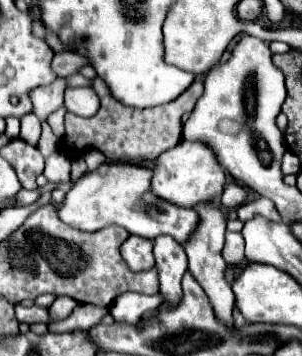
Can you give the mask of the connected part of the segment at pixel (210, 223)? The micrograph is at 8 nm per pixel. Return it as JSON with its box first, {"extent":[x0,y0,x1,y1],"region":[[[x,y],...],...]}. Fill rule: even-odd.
{"extent":[185,203,235,329],"region":[[[213,203],[213,207],[199,207],[199,227],[193,233],[193,237],[189,239],[189,243],[185,243],[185,251],[189,257],[189,273],[195,277],[195,281],[205,289],[211,307],[215,311],[215,317],[219,323],[223,323],[227,329],[235,329],[233,323],[233,305],[235,305],[235,297],[233,291],[225,279],[225,271],[227,271],[227,263],[221,255],[223,249],[223,237],[225,237],[225,215],[219,209],[217,203]]]}

